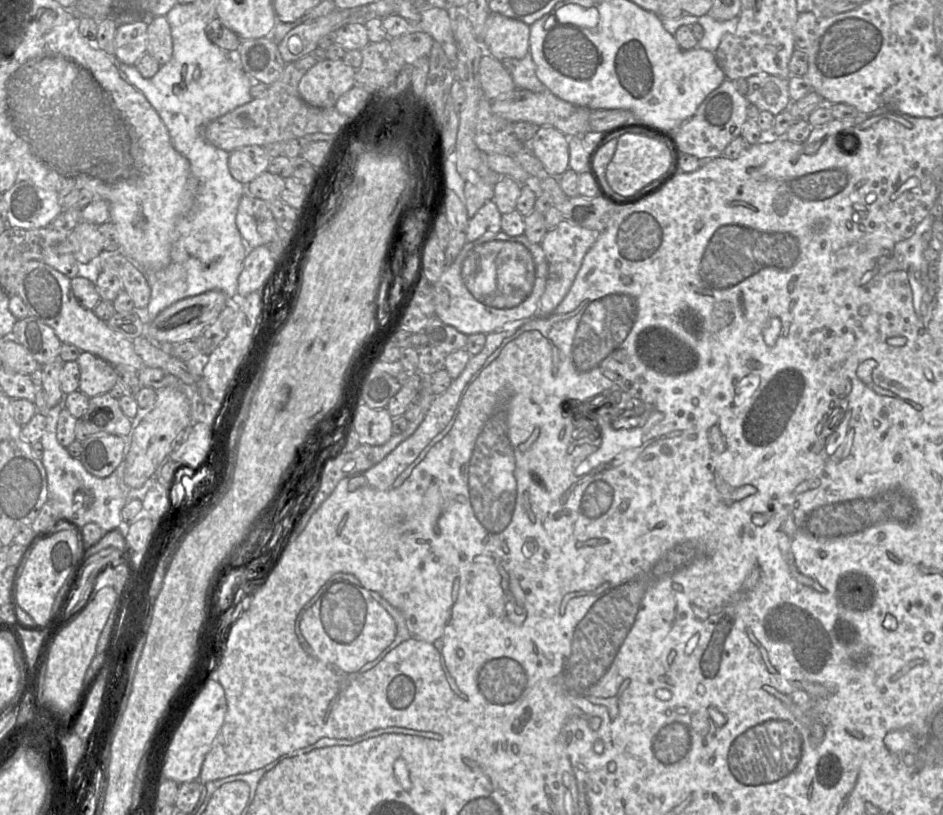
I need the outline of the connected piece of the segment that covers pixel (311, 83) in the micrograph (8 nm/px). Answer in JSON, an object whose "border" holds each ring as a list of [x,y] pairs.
{"border":[[[342,59],[316,62],[298,84],[300,97],[309,105],[332,108],[355,83],[356,69]]]}

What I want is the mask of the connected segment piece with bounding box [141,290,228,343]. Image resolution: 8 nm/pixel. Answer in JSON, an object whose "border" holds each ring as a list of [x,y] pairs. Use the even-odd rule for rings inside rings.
{"border":[[[218,290],[181,299],[160,312],[149,325],[145,325],[145,335],[141,336],[146,336],[156,343],[180,343],[194,340],[219,316],[227,304],[228,297]]]}

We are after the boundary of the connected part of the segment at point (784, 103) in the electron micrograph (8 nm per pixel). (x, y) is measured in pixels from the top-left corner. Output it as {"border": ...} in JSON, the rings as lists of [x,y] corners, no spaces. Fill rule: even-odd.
{"border":[[[757,74],[746,80],[746,98],[760,111],[769,111],[776,116],[791,103],[788,80],[770,74]]]}

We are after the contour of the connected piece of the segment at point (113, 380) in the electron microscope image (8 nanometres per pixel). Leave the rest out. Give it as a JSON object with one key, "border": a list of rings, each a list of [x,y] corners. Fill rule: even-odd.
{"border":[[[82,351],[76,361],[80,368],[79,390],[88,397],[107,393],[118,382],[114,366],[104,359]]]}

